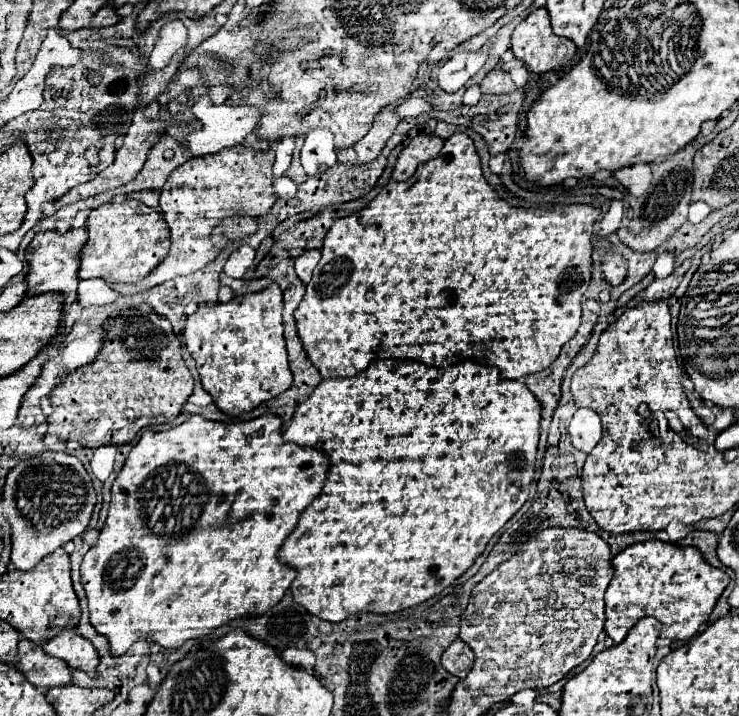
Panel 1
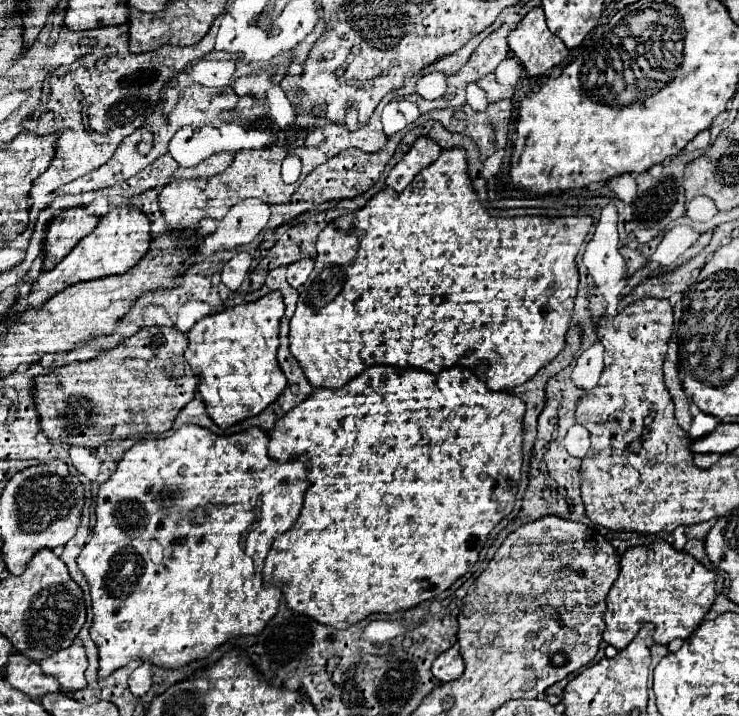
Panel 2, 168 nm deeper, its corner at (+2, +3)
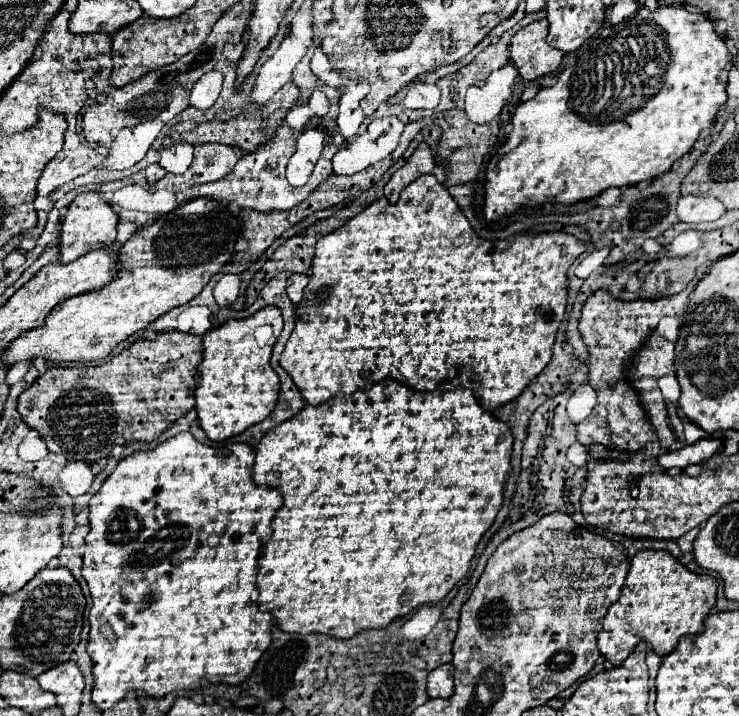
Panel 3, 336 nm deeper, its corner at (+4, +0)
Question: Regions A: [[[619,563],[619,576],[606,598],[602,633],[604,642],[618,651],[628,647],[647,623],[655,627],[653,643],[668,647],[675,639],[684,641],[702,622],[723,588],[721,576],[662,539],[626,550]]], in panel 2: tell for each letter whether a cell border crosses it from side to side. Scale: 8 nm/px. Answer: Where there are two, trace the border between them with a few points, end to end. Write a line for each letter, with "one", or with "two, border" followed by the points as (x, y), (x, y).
A: one

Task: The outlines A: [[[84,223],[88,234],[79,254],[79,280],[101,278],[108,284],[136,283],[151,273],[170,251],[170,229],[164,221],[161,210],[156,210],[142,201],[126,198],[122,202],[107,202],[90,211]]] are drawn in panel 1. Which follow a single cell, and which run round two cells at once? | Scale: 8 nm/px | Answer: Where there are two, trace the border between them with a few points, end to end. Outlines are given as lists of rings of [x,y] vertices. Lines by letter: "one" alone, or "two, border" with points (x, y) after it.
A: one

